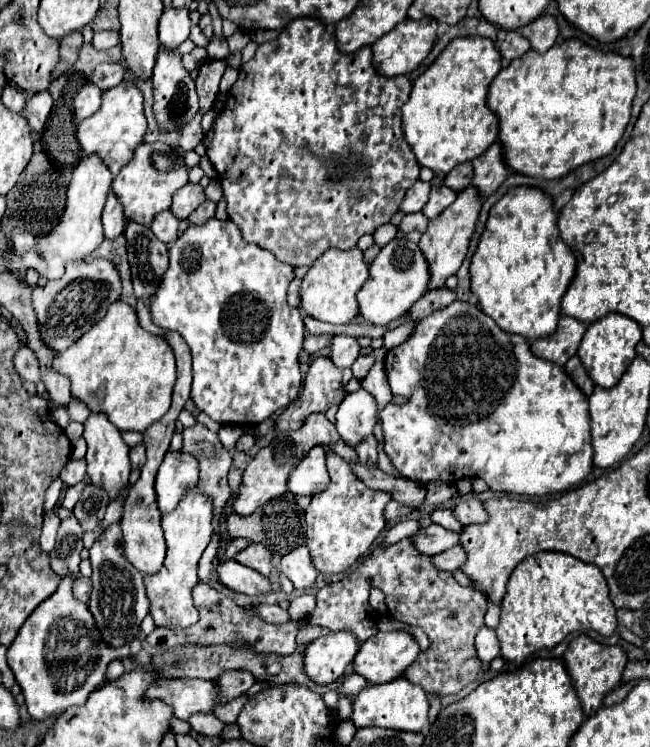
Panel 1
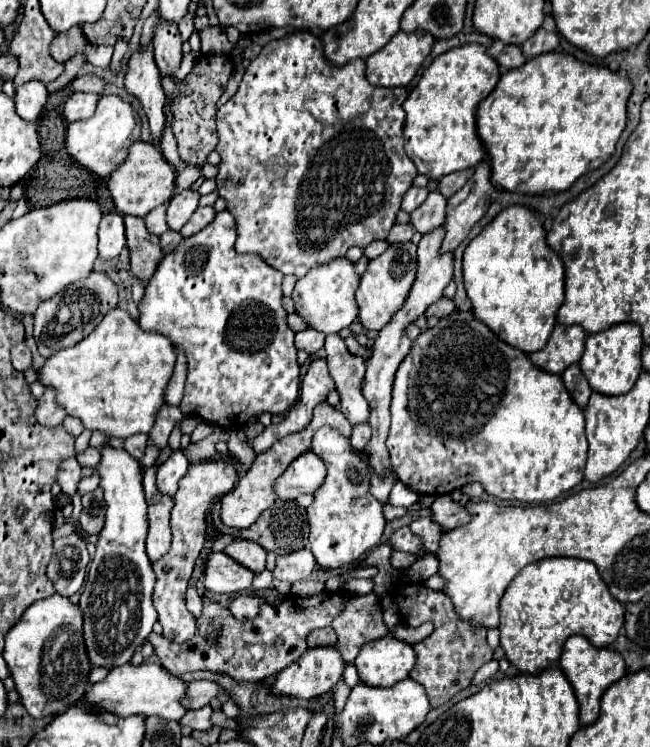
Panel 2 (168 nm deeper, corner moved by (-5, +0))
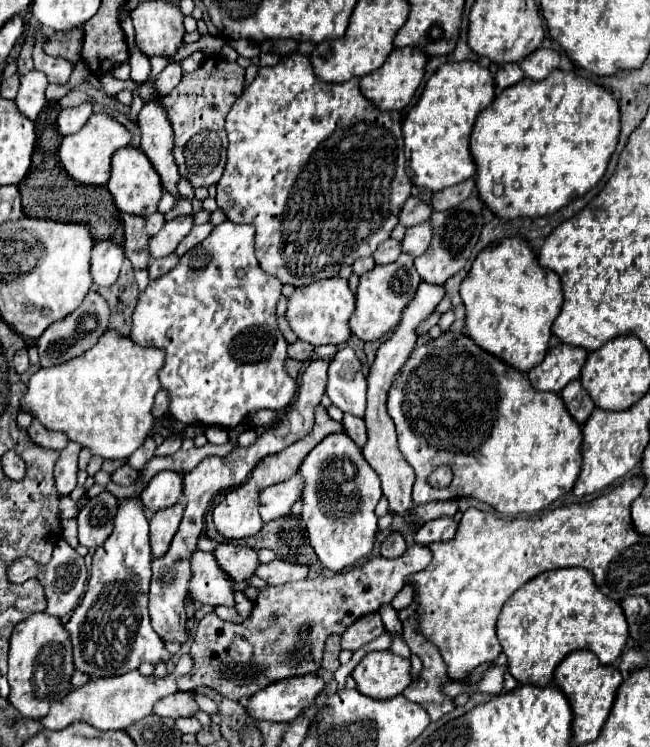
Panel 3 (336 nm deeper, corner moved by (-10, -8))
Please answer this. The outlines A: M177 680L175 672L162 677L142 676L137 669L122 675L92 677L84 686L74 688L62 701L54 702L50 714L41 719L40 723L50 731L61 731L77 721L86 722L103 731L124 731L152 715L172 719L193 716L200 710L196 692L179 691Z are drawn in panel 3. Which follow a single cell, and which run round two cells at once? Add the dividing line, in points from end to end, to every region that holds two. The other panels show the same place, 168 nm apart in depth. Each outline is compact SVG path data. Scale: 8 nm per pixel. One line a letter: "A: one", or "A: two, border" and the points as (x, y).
A: two, border (178, 691), (163, 697), (153, 707), (154, 714)

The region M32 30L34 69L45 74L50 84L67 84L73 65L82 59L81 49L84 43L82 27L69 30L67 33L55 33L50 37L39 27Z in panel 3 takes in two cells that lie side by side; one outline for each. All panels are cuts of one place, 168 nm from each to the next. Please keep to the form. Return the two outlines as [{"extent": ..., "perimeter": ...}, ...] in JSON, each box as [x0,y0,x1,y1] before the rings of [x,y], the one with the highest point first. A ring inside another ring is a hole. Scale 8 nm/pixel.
[{"extent":[32,27,73,85],"perimeter":[[[39,27],[32,28],[34,44],[32,47],[32,62],[36,72],[45,74],[50,84],[62,85],[69,81],[73,65],[64,58],[49,56],[44,52],[44,46],[49,36]]]},{"extent":[44,27,84,65],"perimeter":[[[78,27],[67,33],[55,33],[50,36],[44,46],[44,52],[49,56],[64,58],[74,65],[82,59],[83,43],[84,31],[82,27]]]}]

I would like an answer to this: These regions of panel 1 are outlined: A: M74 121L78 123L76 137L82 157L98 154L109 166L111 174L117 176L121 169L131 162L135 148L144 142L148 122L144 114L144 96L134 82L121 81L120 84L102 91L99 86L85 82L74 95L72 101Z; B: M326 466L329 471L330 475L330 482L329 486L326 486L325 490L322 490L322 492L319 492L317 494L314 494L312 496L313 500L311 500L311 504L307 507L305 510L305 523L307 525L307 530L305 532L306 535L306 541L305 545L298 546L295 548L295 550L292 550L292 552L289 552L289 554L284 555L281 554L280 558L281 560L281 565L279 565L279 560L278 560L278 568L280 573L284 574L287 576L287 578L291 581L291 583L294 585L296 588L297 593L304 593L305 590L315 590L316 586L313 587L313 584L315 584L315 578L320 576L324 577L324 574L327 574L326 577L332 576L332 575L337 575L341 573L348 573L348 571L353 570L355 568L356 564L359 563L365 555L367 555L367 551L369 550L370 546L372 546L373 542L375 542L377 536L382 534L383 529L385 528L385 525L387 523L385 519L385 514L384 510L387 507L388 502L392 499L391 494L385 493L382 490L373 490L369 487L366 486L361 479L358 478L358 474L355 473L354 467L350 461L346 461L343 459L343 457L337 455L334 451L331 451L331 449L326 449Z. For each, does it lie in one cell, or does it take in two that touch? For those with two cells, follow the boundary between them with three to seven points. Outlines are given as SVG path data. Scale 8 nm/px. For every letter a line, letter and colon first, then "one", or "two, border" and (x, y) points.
A: two, border (103, 91), (100, 106), (94, 113), (78, 123)
B: two, border (305, 544), (310, 553), (312, 564), (321, 575)

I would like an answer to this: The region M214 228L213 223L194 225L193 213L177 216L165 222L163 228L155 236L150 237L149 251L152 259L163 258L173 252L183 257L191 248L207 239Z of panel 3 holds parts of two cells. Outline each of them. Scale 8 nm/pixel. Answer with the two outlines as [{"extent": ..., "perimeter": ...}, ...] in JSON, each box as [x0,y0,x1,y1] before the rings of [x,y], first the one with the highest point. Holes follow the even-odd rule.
[{"extent":[149,213,193,259],"perimeter":[[[193,213],[177,216],[170,222],[166,221],[163,228],[155,236],[150,237],[149,251],[152,259],[163,258],[175,252],[181,239],[189,234],[193,225]]]},{"extent":[175,221,214,257],"perimeter":[[[210,221],[203,224],[193,225],[193,228],[190,230],[189,234],[183,237],[181,242],[179,242],[179,246],[177,246],[177,249],[175,250],[177,256],[183,257],[183,255],[191,250],[191,248],[197,246],[197,244],[207,239],[213,228],[214,225]]]}]

